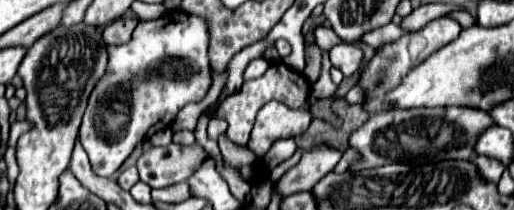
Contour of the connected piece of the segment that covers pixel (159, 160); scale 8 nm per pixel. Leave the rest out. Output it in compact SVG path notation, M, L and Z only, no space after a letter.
M194 143L190 147L168 145L154 147L140 155L138 173L150 187L170 187L174 183L186 181L204 161L204 149Z

